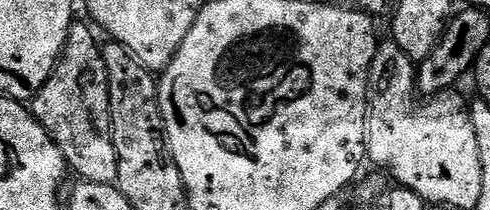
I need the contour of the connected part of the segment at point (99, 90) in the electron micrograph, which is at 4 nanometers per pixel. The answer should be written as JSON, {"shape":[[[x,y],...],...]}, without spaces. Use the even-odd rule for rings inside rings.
{"shape":[[[86,24],[70,25],[62,56],[48,82],[35,94],[32,111],[54,139],[54,145],[62,151],[73,175],[75,172],[85,182],[117,185],[118,159],[110,133],[108,74],[100,40],[94,37],[95,29]]]}

